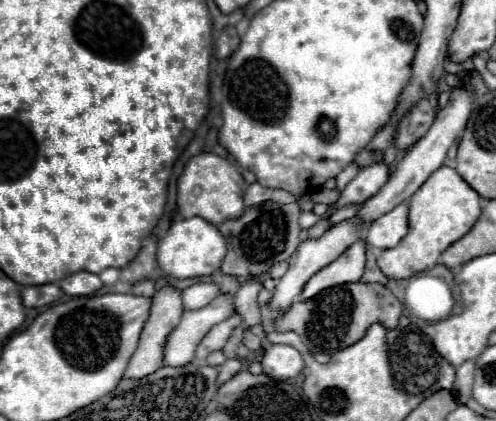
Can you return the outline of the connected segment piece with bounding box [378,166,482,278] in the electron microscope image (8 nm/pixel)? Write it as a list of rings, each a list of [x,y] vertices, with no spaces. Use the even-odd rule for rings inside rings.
[[[442,166],[436,170],[410,200],[410,230],[406,238],[390,250],[382,250],[378,256],[378,268],[388,278],[410,278],[418,272],[432,270],[442,252],[456,240],[460,240],[476,224],[480,216],[480,196],[472,190],[454,168]]]

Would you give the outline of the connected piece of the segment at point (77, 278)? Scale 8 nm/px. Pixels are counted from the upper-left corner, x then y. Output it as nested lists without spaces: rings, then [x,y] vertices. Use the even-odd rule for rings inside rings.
[[[76,272],[76,274],[66,276],[58,286],[68,296],[90,296],[90,294],[94,294],[102,286],[102,282],[100,282],[98,274],[92,274],[92,272]]]

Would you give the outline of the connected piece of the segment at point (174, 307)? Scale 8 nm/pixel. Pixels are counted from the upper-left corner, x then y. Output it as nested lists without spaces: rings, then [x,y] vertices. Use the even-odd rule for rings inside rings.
[[[162,288],[152,298],[152,312],[142,330],[138,348],[128,362],[126,378],[144,378],[164,366],[164,338],[180,324],[180,314],[184,312],[176,288]]]

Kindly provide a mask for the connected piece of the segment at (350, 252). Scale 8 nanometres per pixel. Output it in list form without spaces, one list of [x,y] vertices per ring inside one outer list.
[[[356,240],[340,258],[336,258],[336,262],[328,264],[324,270],[320,270],[308,280],[300,298],[308,300],[326,288],[340,286],[346,282],[358,282],[366,266],[366,248],[366,240]]]

